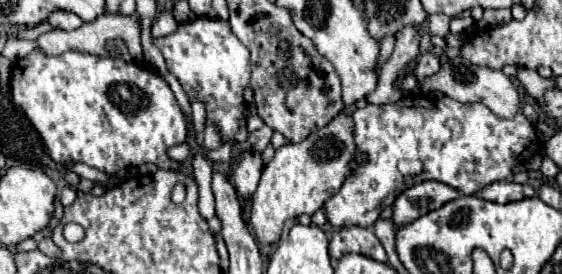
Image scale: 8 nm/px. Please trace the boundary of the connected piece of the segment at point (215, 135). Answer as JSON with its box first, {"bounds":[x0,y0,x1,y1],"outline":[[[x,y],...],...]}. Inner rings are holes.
{"bounds":[204,125,222,149],"outline":[[[208,125],[206,131],[204,131],[204,135],[206,135],[206,139],[204,139],[204,147],[206,147],[206,149],[218,149],[218,147],[220,147],[222,141],[220,141],[220,133],[218,133],[216,127]]]}

